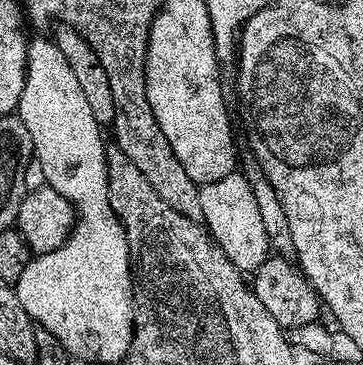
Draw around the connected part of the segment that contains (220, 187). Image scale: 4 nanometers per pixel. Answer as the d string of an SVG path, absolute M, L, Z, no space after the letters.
M236 172L225 176L225 180L217 180L199 188L202 221L214 238L215 245L221 247L225 256L240 272L254 272L273 250L266 236L264 221L261 220L251 183L246 173Z

